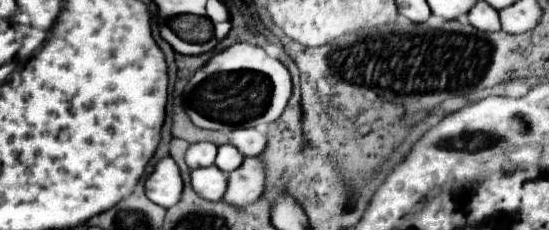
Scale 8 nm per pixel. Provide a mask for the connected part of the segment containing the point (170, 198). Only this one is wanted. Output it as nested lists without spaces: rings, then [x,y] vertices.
[[[164,158],[156,164],[152,176],[146,180],[146,196],[162,208],[176,206],[182,196],[180,168],[172,158]]]

